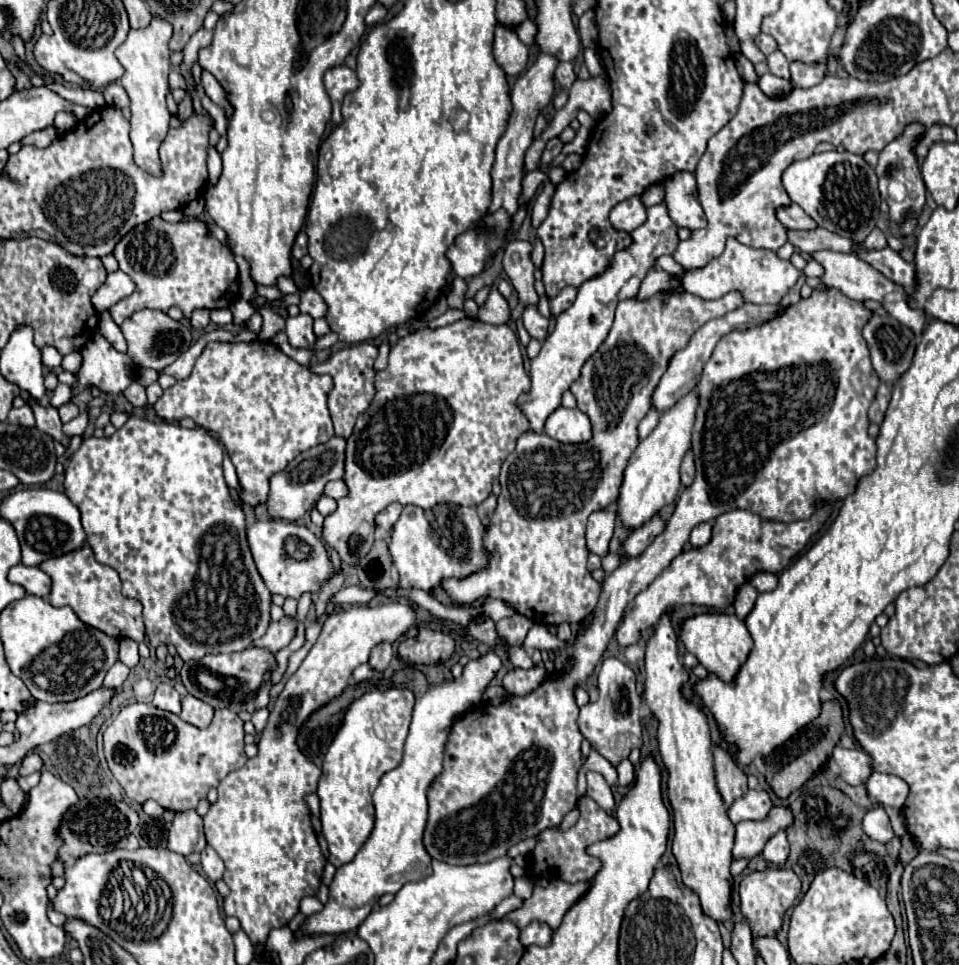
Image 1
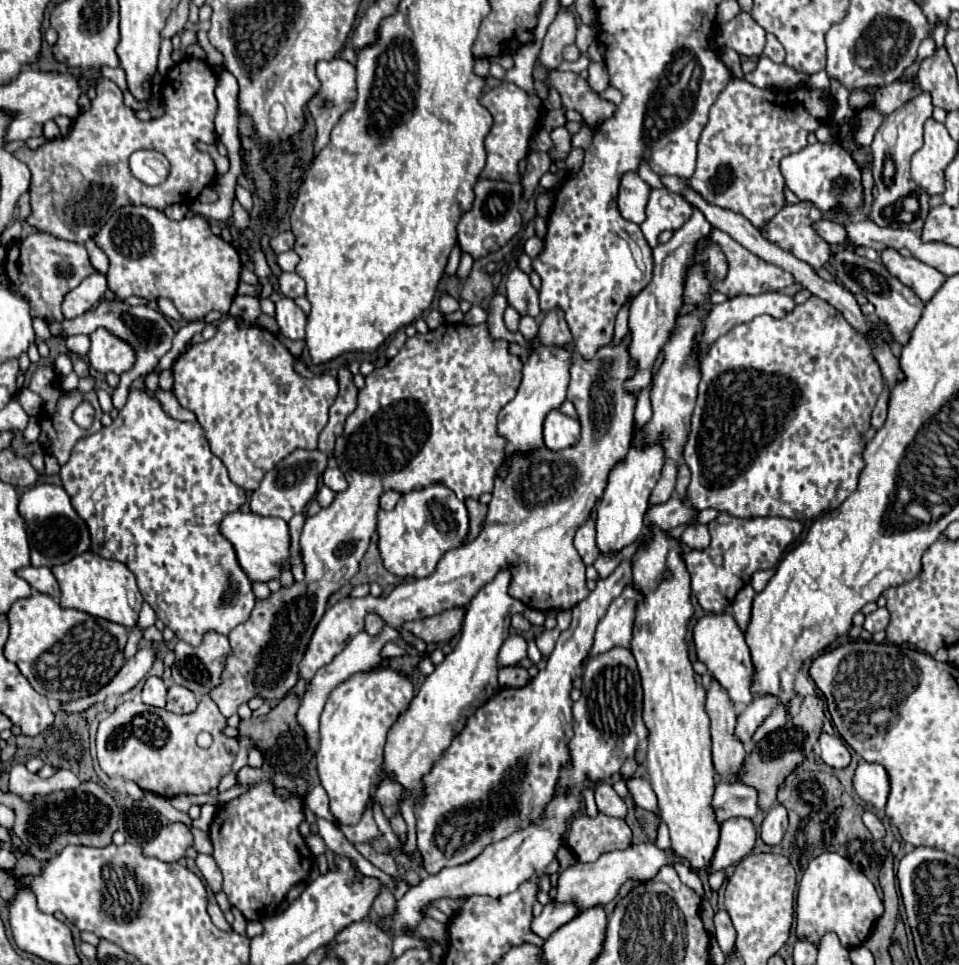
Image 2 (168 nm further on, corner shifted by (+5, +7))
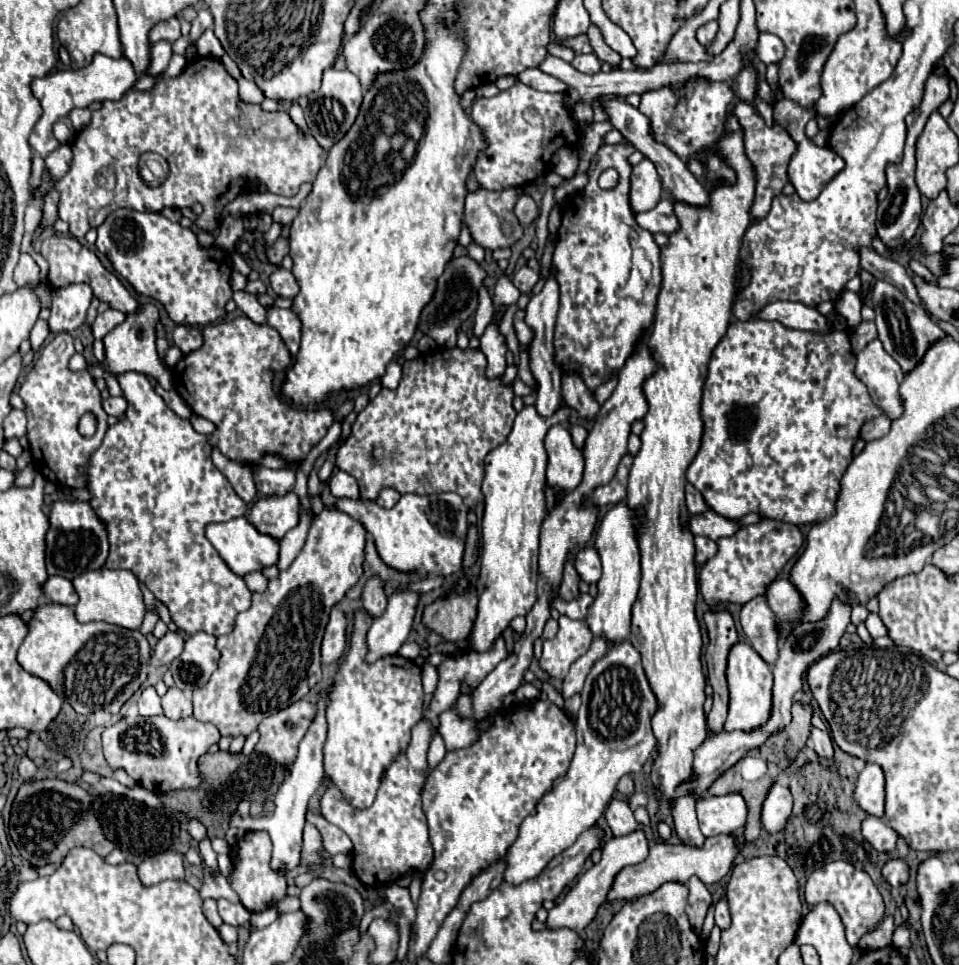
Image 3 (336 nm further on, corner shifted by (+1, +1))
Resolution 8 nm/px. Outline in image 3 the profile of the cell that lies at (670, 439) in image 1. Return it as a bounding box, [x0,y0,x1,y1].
[588,501,646,643]

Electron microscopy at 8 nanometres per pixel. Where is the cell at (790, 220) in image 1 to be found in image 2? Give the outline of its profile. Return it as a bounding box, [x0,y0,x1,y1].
[814,221,856,249]

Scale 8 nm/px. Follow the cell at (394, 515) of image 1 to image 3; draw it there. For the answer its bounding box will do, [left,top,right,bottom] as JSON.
[376,489,400,509]

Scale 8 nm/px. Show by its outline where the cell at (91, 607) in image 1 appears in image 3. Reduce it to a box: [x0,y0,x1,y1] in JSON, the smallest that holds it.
[72,567,146,629]

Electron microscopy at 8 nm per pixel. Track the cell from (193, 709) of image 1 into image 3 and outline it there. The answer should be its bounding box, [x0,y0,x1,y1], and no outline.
[162,687,192,719]

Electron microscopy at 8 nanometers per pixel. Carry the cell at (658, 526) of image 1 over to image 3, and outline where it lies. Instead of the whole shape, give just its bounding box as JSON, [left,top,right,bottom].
[688,509,738,541]

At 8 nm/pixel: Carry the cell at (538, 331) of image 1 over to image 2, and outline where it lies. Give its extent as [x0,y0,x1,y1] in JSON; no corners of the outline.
[506,267,540,317]

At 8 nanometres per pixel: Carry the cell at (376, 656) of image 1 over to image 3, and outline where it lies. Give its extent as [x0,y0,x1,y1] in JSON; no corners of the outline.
[362,577,386,619]

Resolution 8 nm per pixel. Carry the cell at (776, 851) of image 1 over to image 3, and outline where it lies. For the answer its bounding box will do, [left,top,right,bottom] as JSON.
[762,783,792,833]

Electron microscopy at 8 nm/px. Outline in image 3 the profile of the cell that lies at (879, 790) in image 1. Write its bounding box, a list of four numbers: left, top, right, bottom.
[854,763,884,817]

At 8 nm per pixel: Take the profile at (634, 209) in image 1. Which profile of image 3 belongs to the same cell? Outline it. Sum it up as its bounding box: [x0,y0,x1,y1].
[630,159,662,213]

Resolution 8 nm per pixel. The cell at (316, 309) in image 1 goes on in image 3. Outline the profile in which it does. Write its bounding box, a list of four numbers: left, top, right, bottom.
[270,267,300,297]

